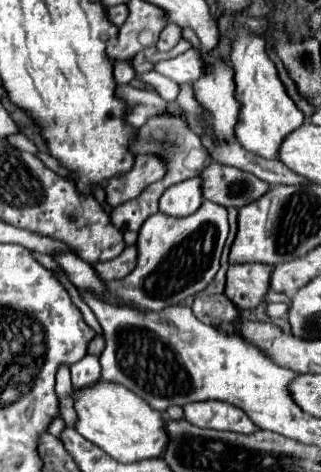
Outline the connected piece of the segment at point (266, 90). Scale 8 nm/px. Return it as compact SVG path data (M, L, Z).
M244 28L228 34L232 40L232 66L234 66L234 82L236 82L236 100L240 102L238 122L234 130L235 139L252 154L260 158L274 160L278 158L280 144L284 138L304 124L304 114L296 108L296 104L288 98L276 66L266 56L266 42L260 36L252 36Z

